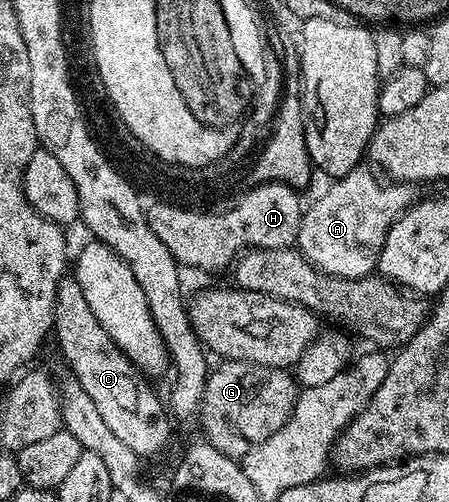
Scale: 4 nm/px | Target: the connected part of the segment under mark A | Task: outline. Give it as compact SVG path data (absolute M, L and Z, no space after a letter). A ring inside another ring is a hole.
M358 167L350 171L345 177L337 177L332 185L316 202L310 204L304 210L304 218L300 221L300 230L296 236L298 246L304 258L331 277L367 277L377 268L377 258L386 241L388 229L399 219L404 212L414 203L412 197L413 186L408 183L392 183L387 185L379 181L371 168Z

